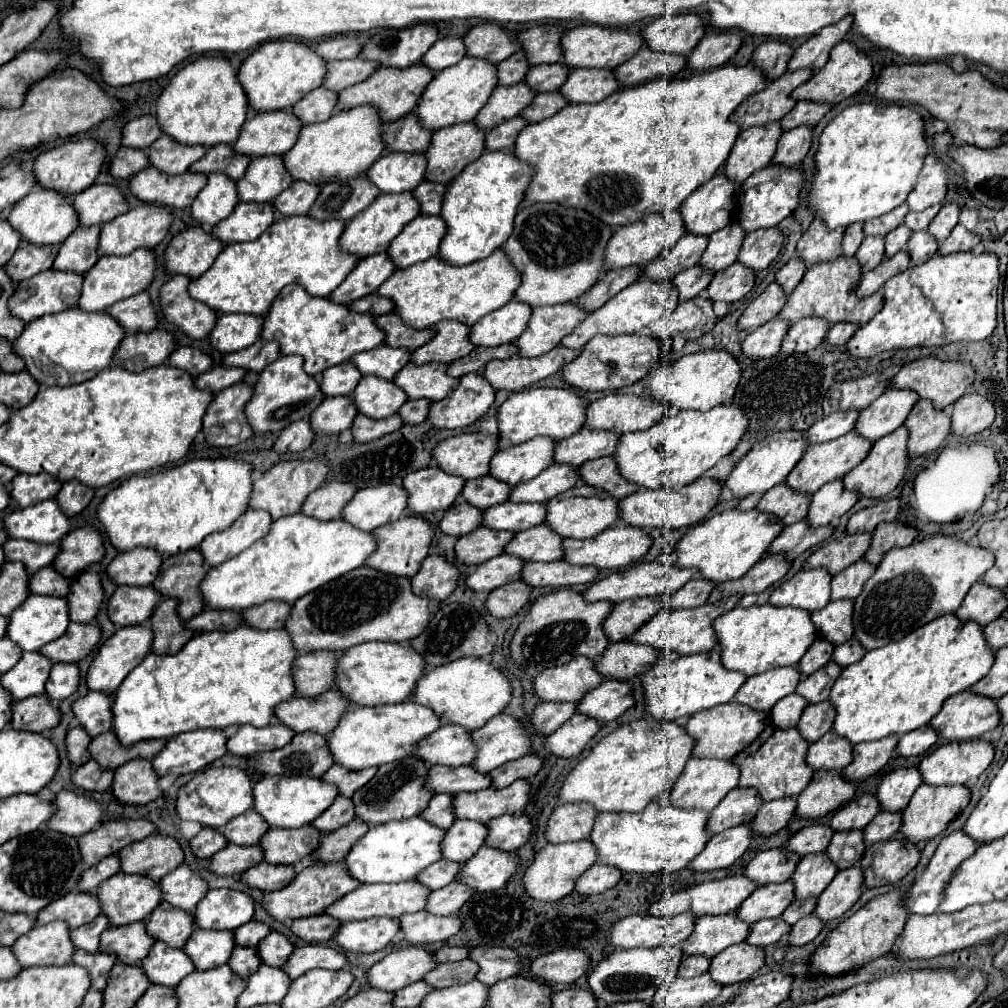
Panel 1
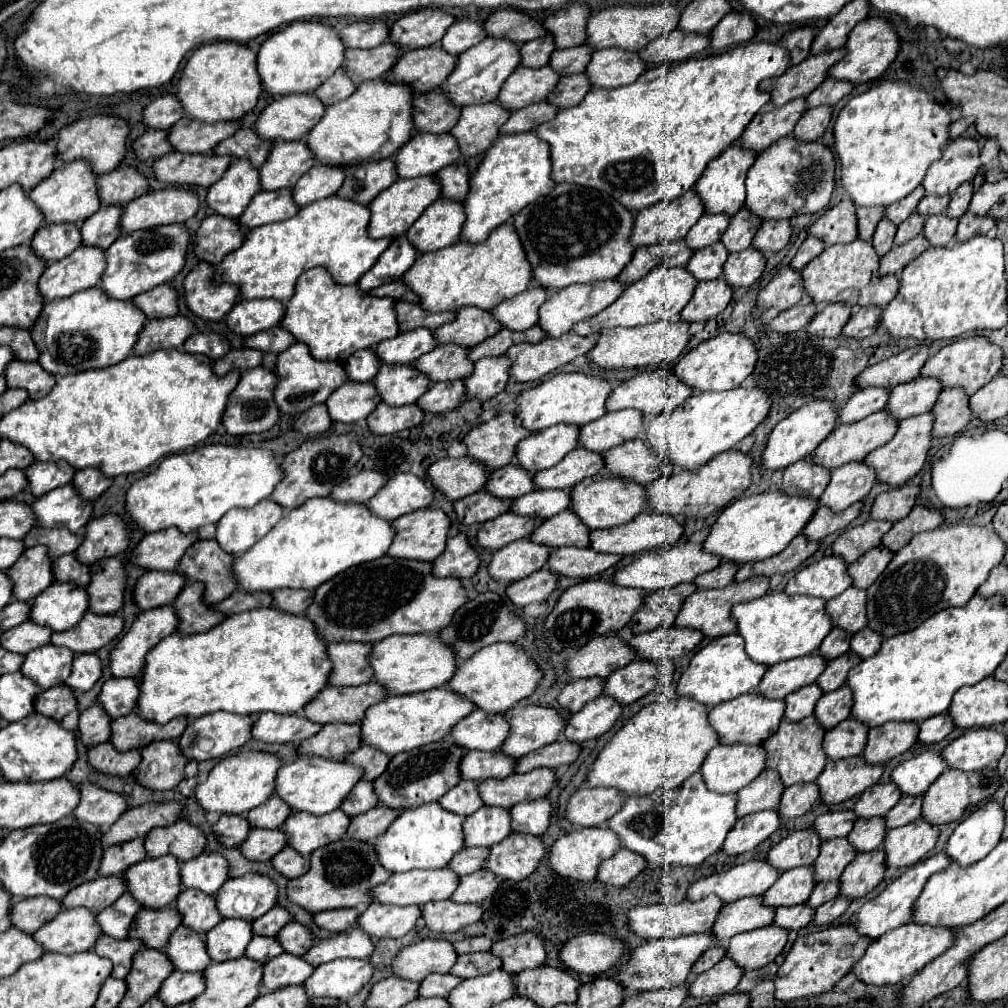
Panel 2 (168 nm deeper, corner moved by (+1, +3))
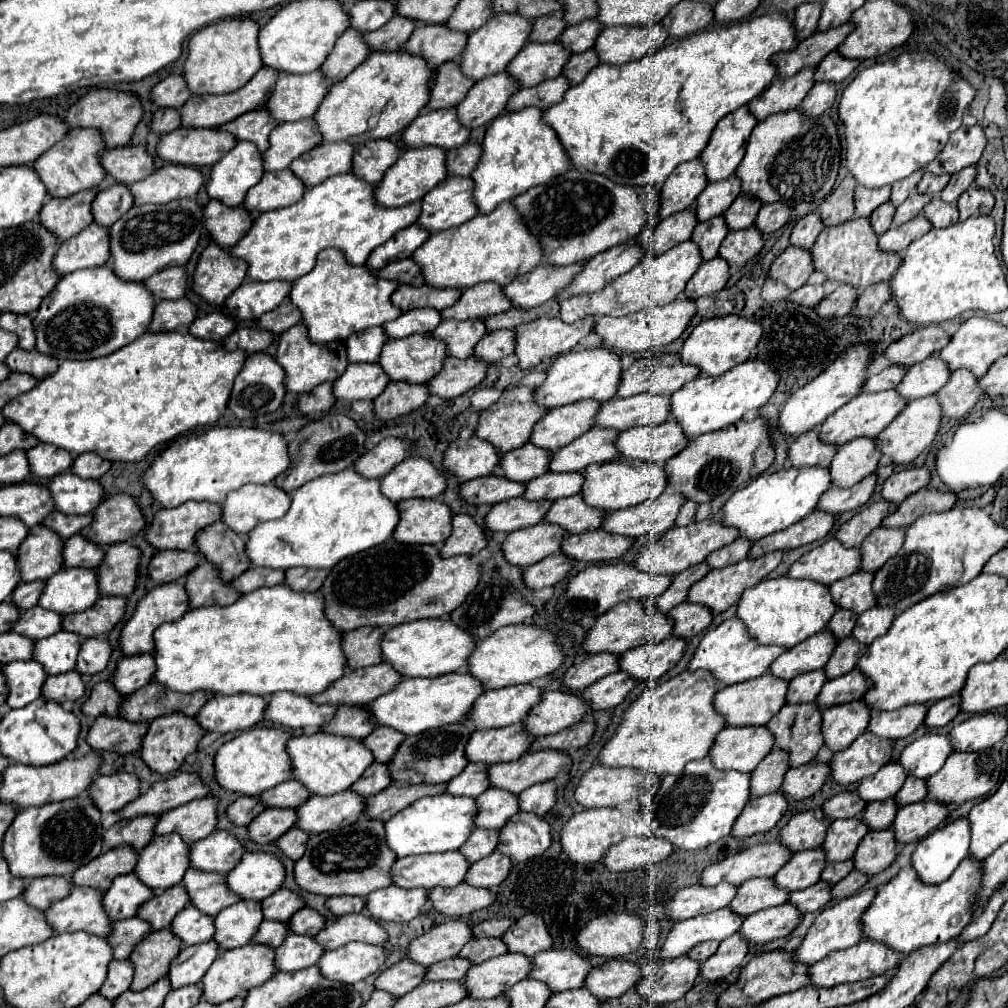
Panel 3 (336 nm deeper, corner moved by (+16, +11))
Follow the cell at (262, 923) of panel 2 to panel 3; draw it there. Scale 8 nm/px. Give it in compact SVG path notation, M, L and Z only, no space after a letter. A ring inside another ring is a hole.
M280 888L276 890L272 896L262 900L262 910L264 910L264 918L266 920L280 920L280 922L288 922L292 918L294 912L302 910L306 906L304 898L294 894L288 888Z

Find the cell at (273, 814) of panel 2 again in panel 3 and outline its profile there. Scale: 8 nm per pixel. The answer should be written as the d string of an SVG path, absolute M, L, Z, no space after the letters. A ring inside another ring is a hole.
M290 778L288 782L282 782L280 786L274 786L272 790L264 792L260 798L268 808L296 808L300 806L304 800L308 800L312 796L312 792L308 788L302 786L302 782Z

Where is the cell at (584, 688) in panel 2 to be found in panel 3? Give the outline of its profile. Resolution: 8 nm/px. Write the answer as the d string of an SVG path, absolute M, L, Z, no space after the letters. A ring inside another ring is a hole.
M608 652L592 654L592 656L586 656L580 664L574 664L564 674L564 684L566 684L566 688L580 692L580 690L592 686L596 680L600 680L606 674L612 674L616 670L620 670L620 658L616 654L608 654Z

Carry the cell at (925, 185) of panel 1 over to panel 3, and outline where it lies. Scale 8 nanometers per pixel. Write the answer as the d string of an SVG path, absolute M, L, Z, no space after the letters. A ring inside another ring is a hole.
M980 124L976 126L962 126L960 130L952 132L948 146L932 160L924 170L934 174L954 174L962 168L976 164L986 148L986 134Z

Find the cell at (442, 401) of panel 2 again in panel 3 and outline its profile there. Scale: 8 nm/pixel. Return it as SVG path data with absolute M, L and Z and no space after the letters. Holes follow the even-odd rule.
M450 356L444 364L444 370L430 380L430 394L440 396L444 400L456 398L470 388L478 386L486 376L488 364L480 358L454 358Z

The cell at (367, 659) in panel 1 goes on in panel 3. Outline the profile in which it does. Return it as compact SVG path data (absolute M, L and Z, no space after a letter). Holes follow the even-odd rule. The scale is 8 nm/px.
M426 618L390 628L384 634L382 650L384 660L390 662L402 676L432 678L466 668L468 658L476 650L476 640L468 630L462 630L450 618Z

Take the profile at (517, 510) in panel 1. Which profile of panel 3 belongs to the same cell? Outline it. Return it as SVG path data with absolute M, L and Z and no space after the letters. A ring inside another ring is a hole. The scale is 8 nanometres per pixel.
M548 472L526 484L524 498L528 500L558 500L580 494L584 486L582 472Z

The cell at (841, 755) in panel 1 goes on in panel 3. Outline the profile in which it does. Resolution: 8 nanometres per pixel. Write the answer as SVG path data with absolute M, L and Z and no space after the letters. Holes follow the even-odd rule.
M854 700L822 710L822 718L822 734L826 746L832 752L840 752L866 732L870 722L870 708L864 704L864 700Z

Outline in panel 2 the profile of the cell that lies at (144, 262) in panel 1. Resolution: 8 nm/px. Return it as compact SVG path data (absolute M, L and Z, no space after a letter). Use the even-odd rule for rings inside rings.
M183 224L159 226L155 230L137 230L135 234L119 236L105 250L105 270L101 276L99 288L109 298L129 300L137 294L143 294L167 280L173 280L185 264L185 254L191 244L191 236ZM111 294L131 294L131 296L111 296Z

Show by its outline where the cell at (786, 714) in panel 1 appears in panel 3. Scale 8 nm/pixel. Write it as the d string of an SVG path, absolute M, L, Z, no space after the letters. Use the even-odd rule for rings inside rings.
M812 670L808 674L800 674L794 680L790 680L788 688L788 702L790 704L802 704L802 702L814 702L826 682L824 670Z

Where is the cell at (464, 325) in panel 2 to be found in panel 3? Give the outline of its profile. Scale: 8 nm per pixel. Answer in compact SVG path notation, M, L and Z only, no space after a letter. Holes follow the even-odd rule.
M480 282L480 286L470 286L462 292L460 300L442 312L442 318L488 318L492 314L506 312L512 306L504 290L496 282Z

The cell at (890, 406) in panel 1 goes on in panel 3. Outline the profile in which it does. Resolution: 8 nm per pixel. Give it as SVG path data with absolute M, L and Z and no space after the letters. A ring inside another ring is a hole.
M930 356L924 362L908 368L908 374L904 376L904 382L900 382L898 390L908 400L930 396L936 394L948 382L950 374L952 370L944 360Z

